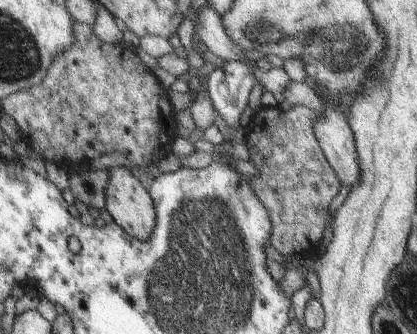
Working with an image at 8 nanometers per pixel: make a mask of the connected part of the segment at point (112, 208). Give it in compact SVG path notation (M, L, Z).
M113 166L108 169L108 179L104 186L104 208L109 216L131 238L138 241L147 240L152 234L155 214L153 214L152 198L145 192L145 188L137 182L137 176L125 167Z

